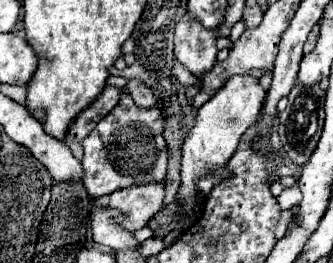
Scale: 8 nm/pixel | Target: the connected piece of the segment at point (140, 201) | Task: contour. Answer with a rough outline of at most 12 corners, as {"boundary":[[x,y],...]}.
{"boundary":[[164,186],[116,190],[108,208],[128,216],[136,232],[162,210]]}

